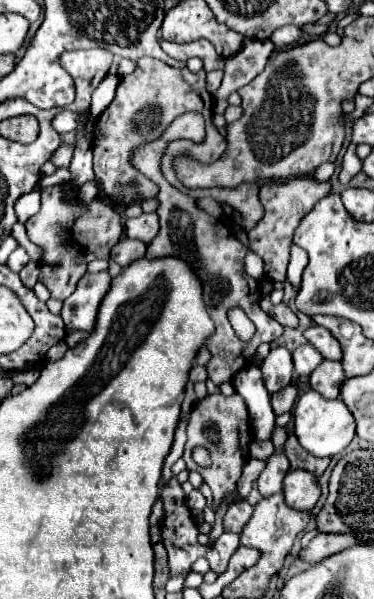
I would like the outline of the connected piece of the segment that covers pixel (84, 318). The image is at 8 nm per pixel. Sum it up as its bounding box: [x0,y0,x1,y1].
[61,270,111,332]

